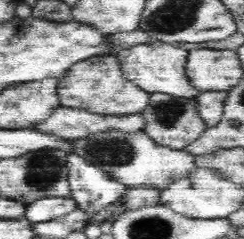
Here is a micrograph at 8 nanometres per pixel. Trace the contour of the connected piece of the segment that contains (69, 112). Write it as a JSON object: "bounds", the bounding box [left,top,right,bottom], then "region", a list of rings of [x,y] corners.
{"bounds":[25,105,145,141],"region":[[[61,105],[52,110],[47,117],[25,128],[68,141],[83,139],[91,133],[111,129],[123,130],[129,134],[139,130],[145,132],[144,119],[140,113],[130,116],[100,116],[84,109]]]}

